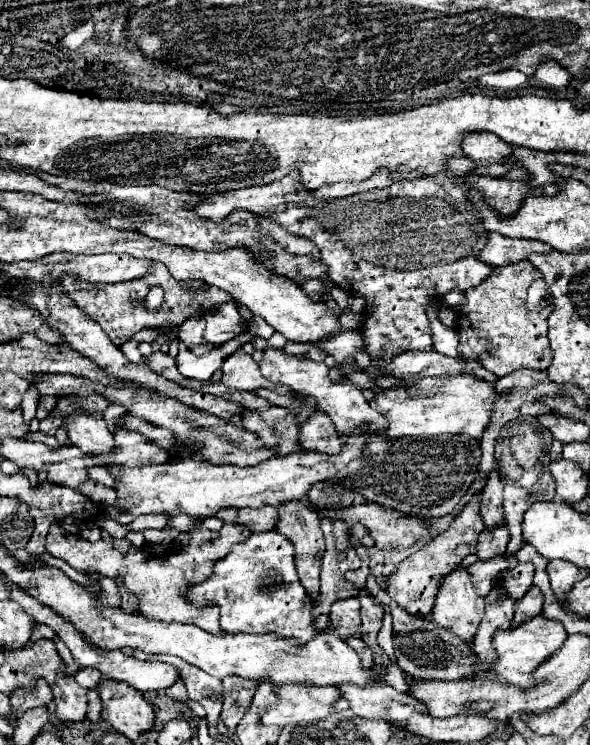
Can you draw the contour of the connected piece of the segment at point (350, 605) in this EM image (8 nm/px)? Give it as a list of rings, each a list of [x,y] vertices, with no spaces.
[[[358,597],[338,599],[330,607],[330,625],[340,629],[340,637],[352,637],[360,625],[360,603]]]

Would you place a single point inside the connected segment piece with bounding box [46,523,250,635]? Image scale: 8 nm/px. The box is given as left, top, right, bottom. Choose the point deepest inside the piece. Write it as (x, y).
(160, 577)

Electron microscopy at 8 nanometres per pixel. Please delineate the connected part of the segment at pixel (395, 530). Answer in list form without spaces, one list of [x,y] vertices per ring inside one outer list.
[[[360,503],[338,511],[326,509],[324,515],[330,519],[344,519],[348,527],[356,523],[364,523],[368,533],[376,541],[376,547],[380,549],[388,549],[388,547],[404,549],[410,547],[420,537],[428,535],[428,529],[420,519],[406,517],[396,511],[386,511],[376,503]]]

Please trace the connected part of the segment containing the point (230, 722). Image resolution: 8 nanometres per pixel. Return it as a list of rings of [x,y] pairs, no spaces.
[[[228,675],[222,683],[224,683],[224,705],[220,719],[226,727],[234,729],[248,711],[258,683],[254,679],[242,679],[238,675],[236,677]]]

